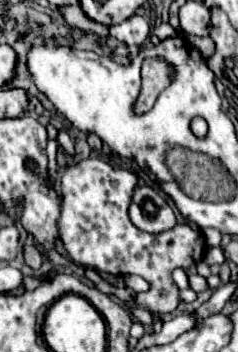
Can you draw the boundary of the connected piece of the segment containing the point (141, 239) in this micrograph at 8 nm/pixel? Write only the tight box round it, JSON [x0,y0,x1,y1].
[58,158,204,312]

